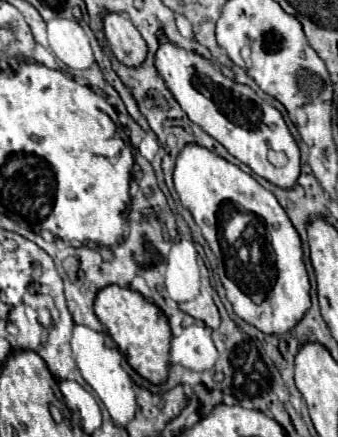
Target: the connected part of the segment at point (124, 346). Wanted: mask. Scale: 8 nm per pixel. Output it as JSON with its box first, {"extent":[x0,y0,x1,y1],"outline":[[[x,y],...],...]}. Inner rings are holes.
{"extent":[95,284,173,384],"outline":[[[113,284],[99,290],[99,296],[95,298],[95,316],[101,320],[109,336],[117,342],[119,350],[139,376],[147,378],[151,384],[163,384],[169,378],[169,350],[173,334],[167,316],[155,304],[149,304],[135,290]]]}

